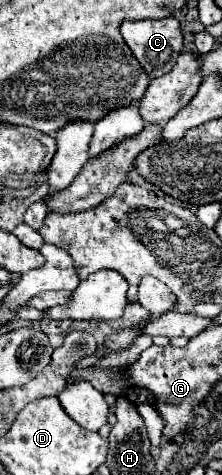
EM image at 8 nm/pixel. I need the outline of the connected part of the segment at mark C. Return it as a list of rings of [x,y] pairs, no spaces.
[[[167,16],[161,20],[135,20],[135,22],[123,22],[121,24],[121,36],[131,48],[133,56],[139,60],[139,64],[145,68],[149,78],[159,78],[167,74],[173,64],[177,62],[179,52],[183,50],[183,34],[181,24],[177,18]]]

